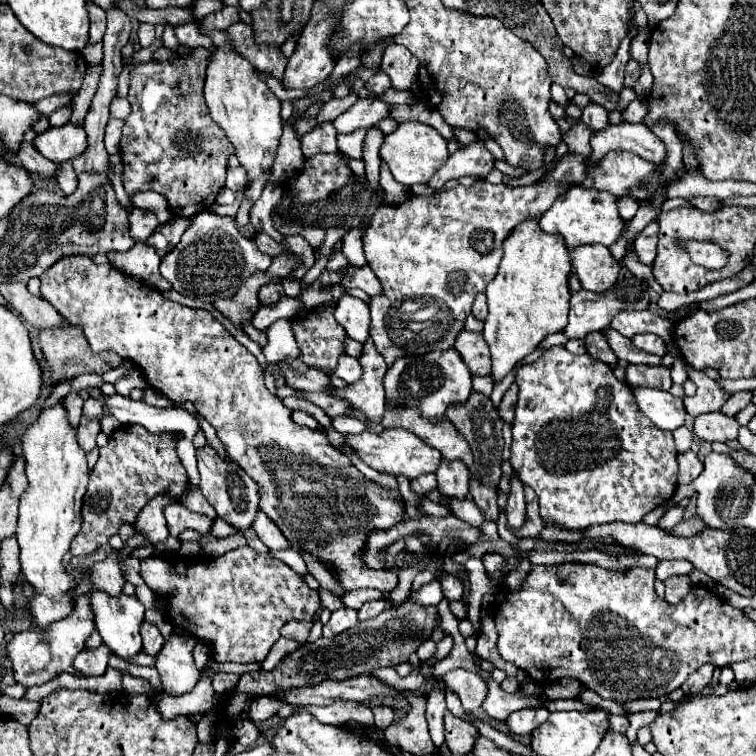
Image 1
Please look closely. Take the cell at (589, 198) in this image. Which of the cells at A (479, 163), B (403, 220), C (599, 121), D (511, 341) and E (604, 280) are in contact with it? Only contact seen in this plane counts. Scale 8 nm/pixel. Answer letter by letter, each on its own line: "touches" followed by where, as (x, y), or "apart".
A: apart
B: touches (555, 199)
C: apart
D: touches (553, 234)
E: touches (589, 244)

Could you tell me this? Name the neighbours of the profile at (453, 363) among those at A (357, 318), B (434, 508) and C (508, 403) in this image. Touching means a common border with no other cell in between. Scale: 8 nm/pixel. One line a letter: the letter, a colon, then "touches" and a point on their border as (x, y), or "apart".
A: apart
B: apart
C: apart

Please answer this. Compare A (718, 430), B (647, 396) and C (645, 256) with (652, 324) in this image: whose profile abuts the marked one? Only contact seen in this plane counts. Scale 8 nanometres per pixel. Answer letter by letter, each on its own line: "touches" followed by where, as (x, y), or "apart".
A: apart
B: apart
C: apart

